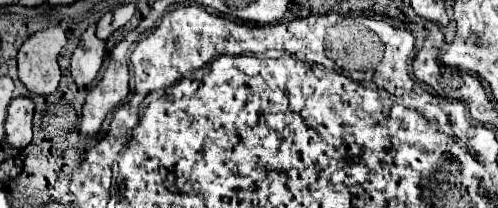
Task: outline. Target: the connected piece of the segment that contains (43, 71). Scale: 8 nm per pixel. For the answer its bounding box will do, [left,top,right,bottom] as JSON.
[17,26,65,96]

